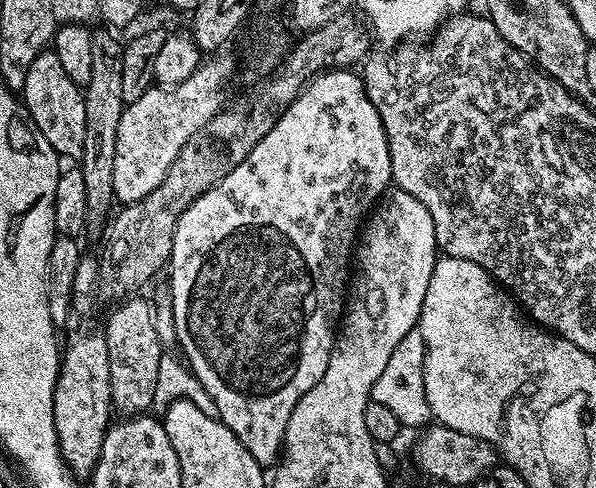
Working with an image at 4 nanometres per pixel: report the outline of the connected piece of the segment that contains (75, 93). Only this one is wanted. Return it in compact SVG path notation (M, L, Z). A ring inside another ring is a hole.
M52 51L40 53L27 67L23 87L19 90L25 109L29 112L32 128L38 129L51 143L58 157L79 159L83 155L83 138L87 136L87 111L82 86L71 83L67 71L59 63L59 55Z

